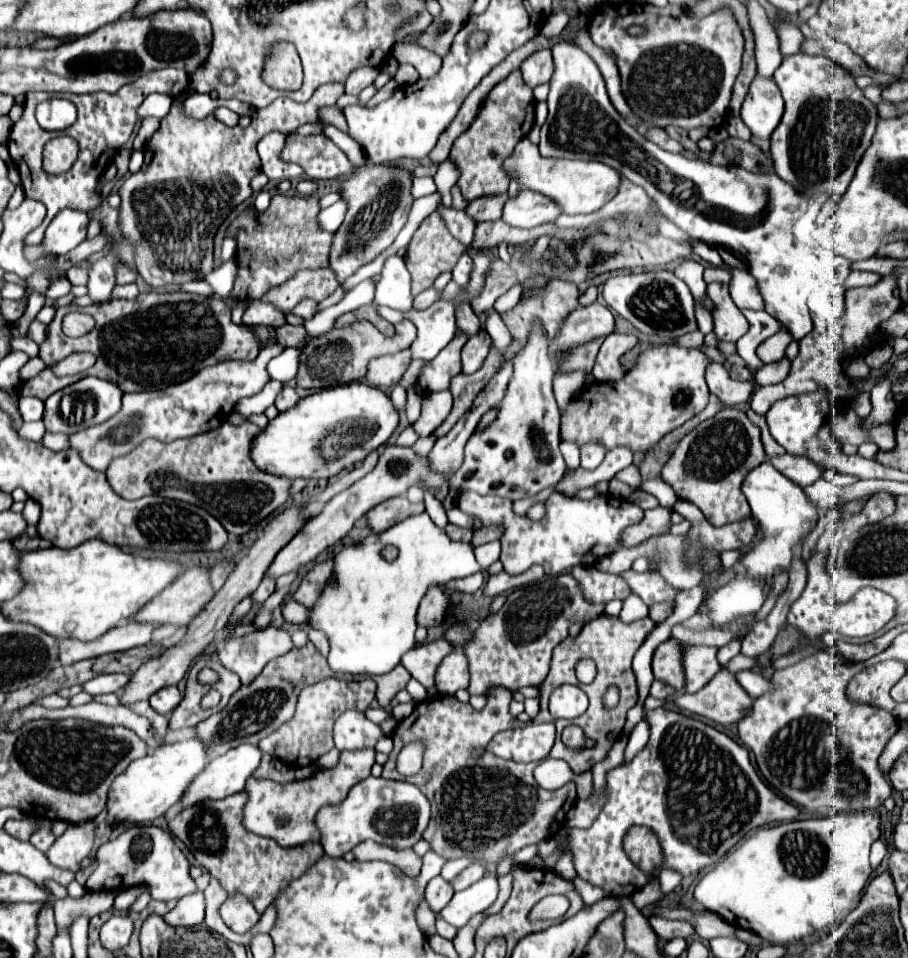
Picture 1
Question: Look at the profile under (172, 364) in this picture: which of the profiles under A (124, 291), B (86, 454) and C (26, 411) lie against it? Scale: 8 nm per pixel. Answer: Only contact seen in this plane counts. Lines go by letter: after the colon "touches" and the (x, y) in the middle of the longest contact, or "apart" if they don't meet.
A: touches (126, 298)
B: touches (195, 374)
C: touches (32, 396)

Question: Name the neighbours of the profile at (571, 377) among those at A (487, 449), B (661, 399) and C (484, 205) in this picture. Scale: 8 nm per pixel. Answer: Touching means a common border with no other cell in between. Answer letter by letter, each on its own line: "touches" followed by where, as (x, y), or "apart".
A: touches (553, 393)
B: touches (565, 406)
C: apart

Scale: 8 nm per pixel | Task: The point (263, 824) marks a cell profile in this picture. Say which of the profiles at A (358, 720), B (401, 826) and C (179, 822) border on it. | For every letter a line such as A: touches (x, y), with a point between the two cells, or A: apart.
A: touches (356, 749)
B: touches (335, 805)
C: touches (268, 836)

